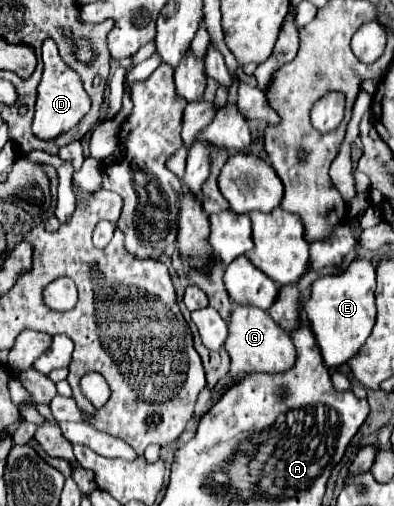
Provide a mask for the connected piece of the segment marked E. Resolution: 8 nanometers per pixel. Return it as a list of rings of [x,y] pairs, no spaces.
[[[355,258],[343,274],[317,278],[303,310],[325,366],[335,368],[347,362],[369,338],[375,322],[375,266],[367,258]]]

